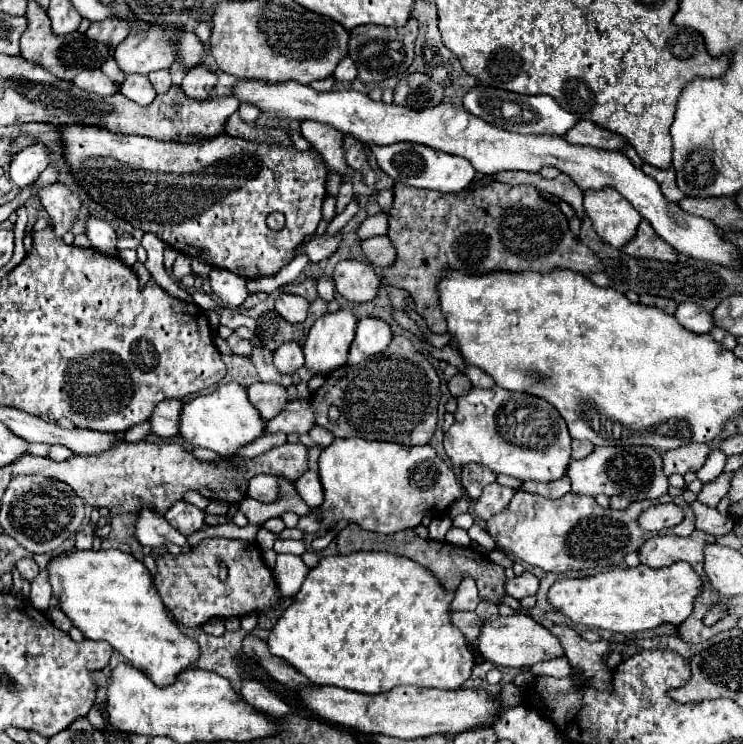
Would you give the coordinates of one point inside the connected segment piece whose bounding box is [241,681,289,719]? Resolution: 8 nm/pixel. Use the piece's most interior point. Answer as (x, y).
(257, 695)

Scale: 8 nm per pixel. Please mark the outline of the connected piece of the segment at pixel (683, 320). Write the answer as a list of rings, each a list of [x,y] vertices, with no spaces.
[[[681,303],[675,311],[675,317],[679,321],[679,325],[683,325],[685,329],[693,331],[693,333],[709,333],[713,327],[713,317],[709,311],[705,311],[703,307],[697,307],[695,303]]]

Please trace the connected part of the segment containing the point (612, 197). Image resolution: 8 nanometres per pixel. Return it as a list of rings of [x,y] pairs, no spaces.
[[[613,187],[585,191],[585,211],[595,233],[611,247],[621,247],[635,235],[641,215]]]

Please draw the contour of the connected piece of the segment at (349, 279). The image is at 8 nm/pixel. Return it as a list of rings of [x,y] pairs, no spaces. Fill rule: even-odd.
[[[339,261],[333,273],[337,291],[349,301],[371,301],[379,291],[379,275],[373,267],[361,261]]]

